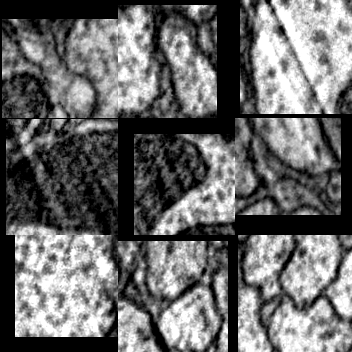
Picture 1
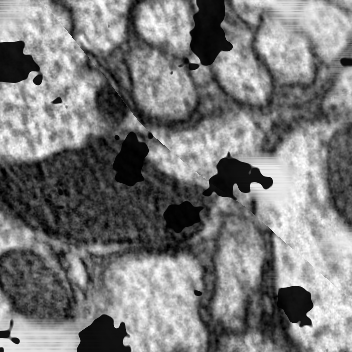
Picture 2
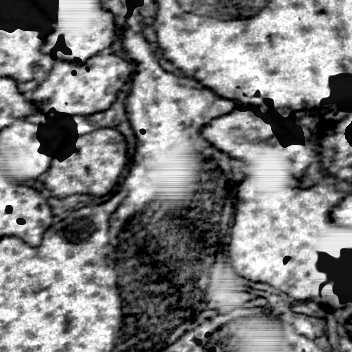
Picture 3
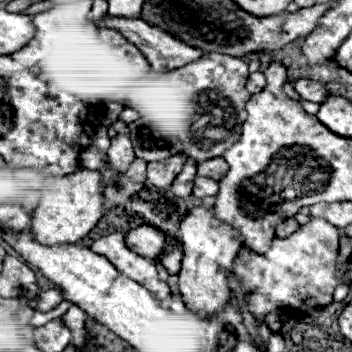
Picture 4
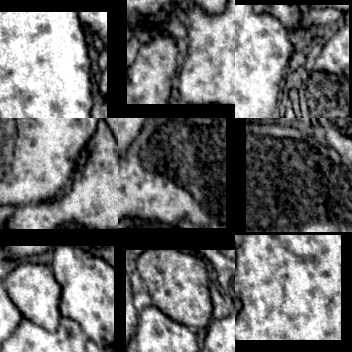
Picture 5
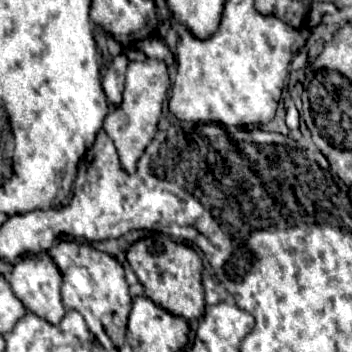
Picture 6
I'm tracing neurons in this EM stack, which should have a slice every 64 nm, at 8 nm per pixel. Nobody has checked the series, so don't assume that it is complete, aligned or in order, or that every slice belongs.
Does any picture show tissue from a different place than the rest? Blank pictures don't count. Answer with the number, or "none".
4

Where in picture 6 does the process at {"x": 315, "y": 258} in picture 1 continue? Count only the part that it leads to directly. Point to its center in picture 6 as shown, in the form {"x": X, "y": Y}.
{"x": 37, "y": 282}

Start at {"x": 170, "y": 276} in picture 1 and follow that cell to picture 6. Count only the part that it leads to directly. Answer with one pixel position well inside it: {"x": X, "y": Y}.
{"x": 172, "y": 274}

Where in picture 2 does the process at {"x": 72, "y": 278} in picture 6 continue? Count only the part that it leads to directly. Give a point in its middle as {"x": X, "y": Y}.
{"x": 242, "y": 76}

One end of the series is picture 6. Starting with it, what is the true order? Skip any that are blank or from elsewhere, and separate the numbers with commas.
6, 5, 3, 2, 1

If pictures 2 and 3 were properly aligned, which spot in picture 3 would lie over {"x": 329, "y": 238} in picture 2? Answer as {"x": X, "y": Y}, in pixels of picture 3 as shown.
{"x": 279, "y": 32}

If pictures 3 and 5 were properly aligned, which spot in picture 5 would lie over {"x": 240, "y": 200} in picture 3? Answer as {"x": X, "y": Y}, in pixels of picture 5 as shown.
{"x": 206, "y": 97}

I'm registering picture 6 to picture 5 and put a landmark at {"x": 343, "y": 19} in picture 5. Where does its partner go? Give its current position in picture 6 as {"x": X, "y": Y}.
{"x": 346, "y": 15}

